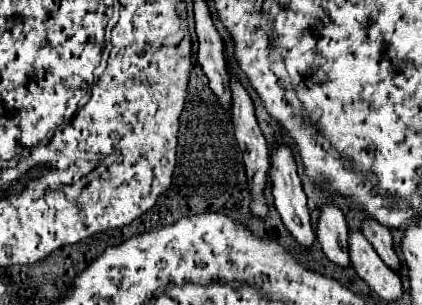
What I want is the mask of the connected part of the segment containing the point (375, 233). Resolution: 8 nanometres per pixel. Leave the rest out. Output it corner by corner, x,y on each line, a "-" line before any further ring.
365,218
361,224
361,232
365,234
365,238
373,244
375,252
381,256
381,260
391,268
391,270
399,270
401,268
401,260
393,248
393,238
391,238
391,230
381,226
379,222

